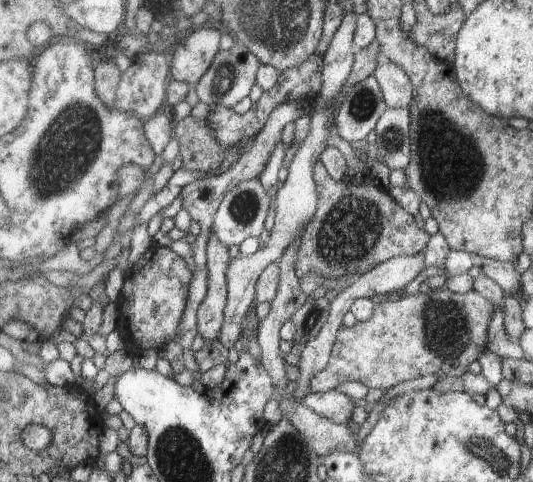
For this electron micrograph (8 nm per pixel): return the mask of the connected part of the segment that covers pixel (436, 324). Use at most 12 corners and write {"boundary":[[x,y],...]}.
{"boundary":[[445,287],[376,303],[338,329],[325,393],[462,376],[494,302]]}

